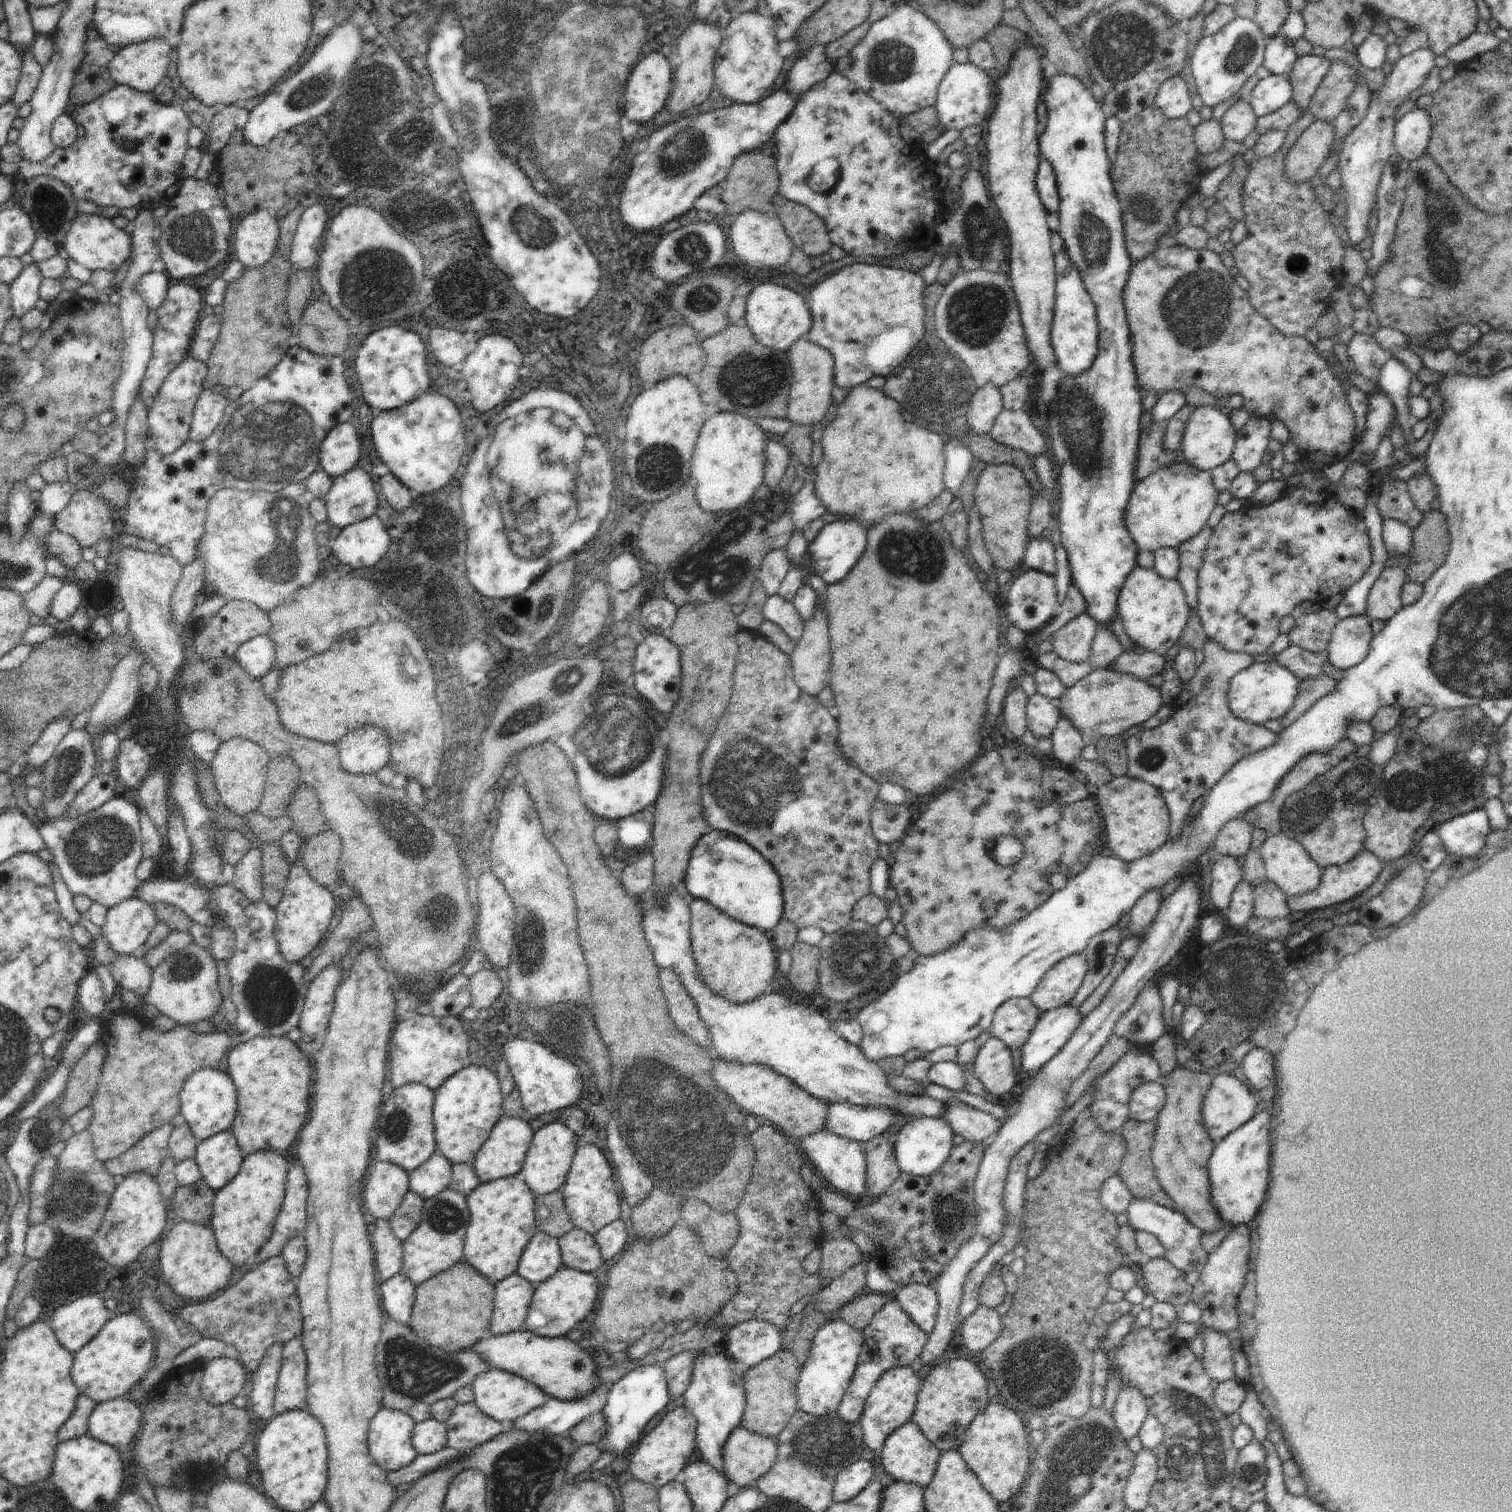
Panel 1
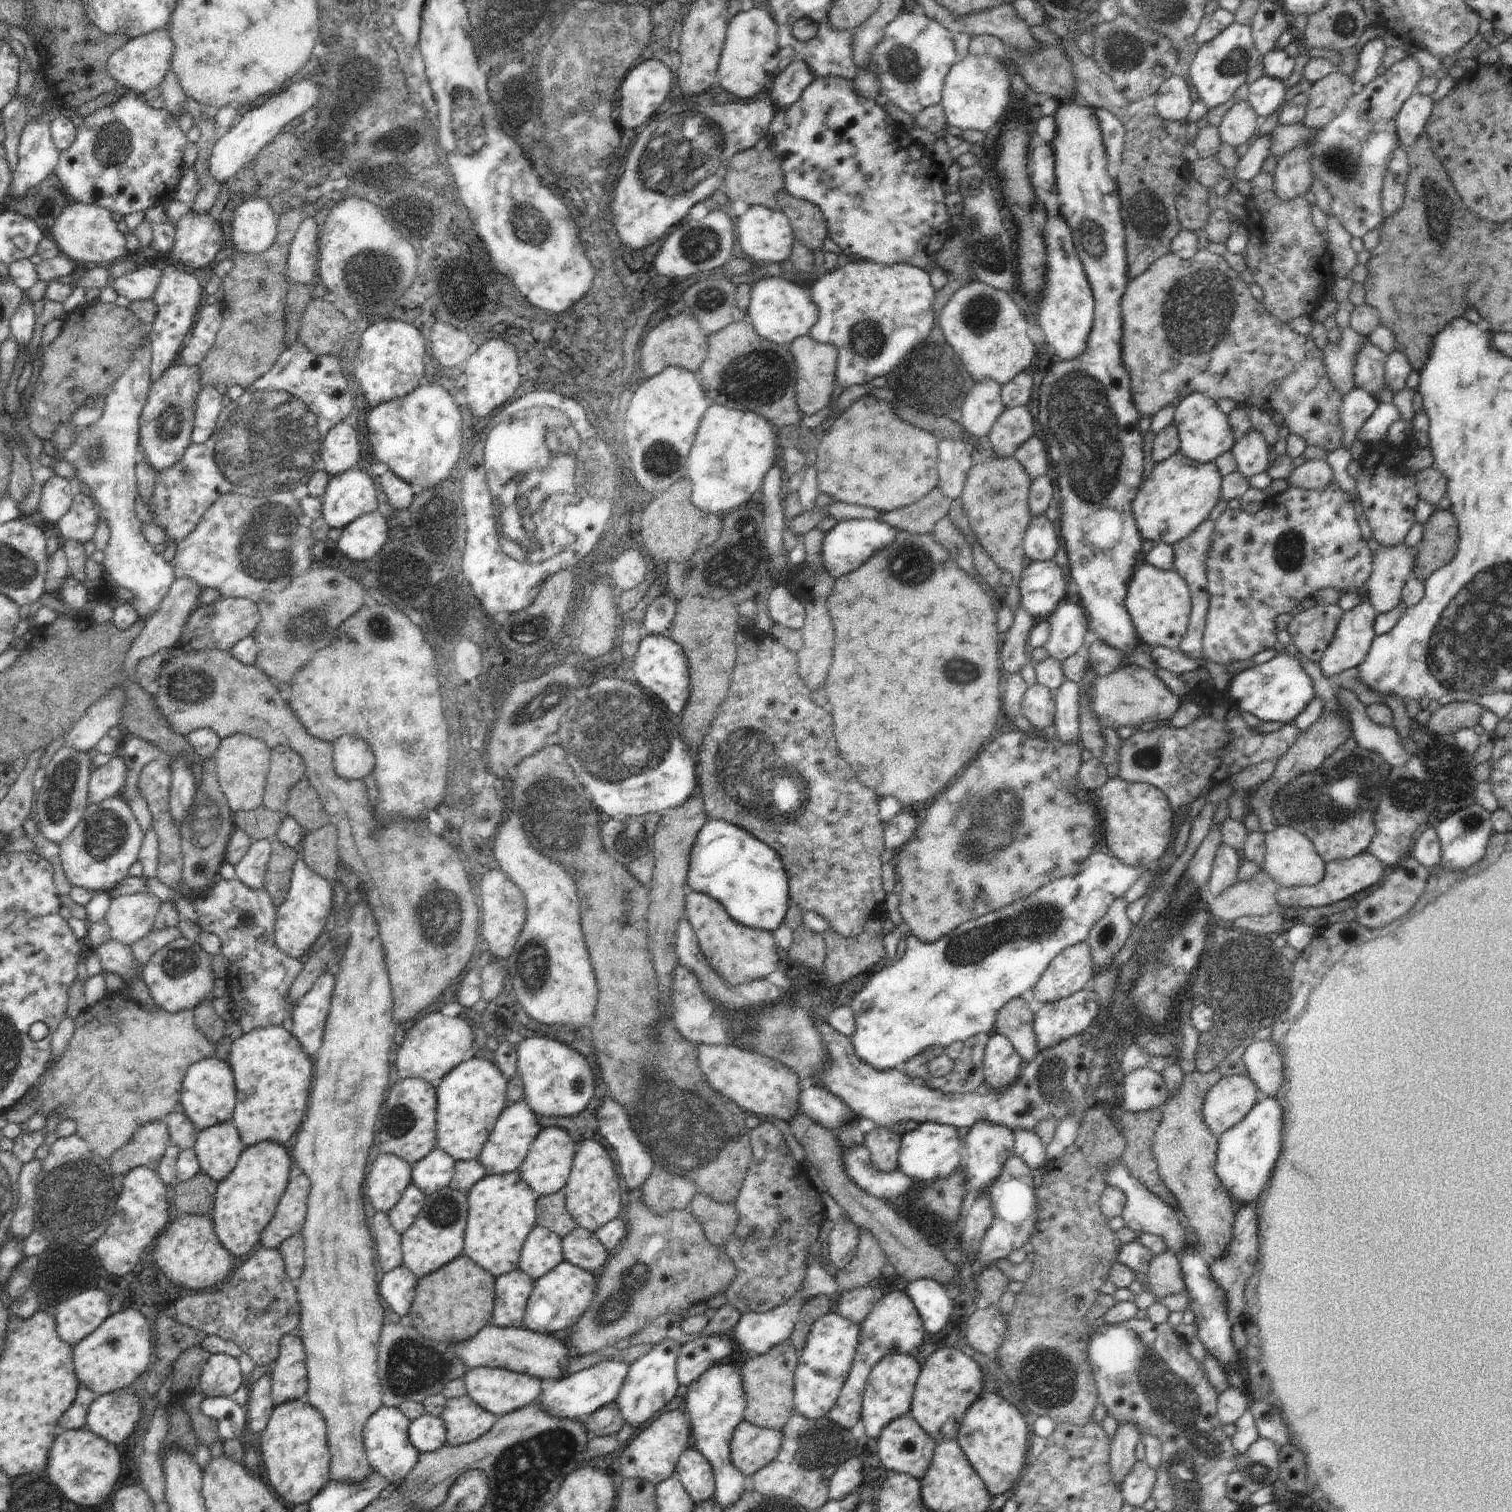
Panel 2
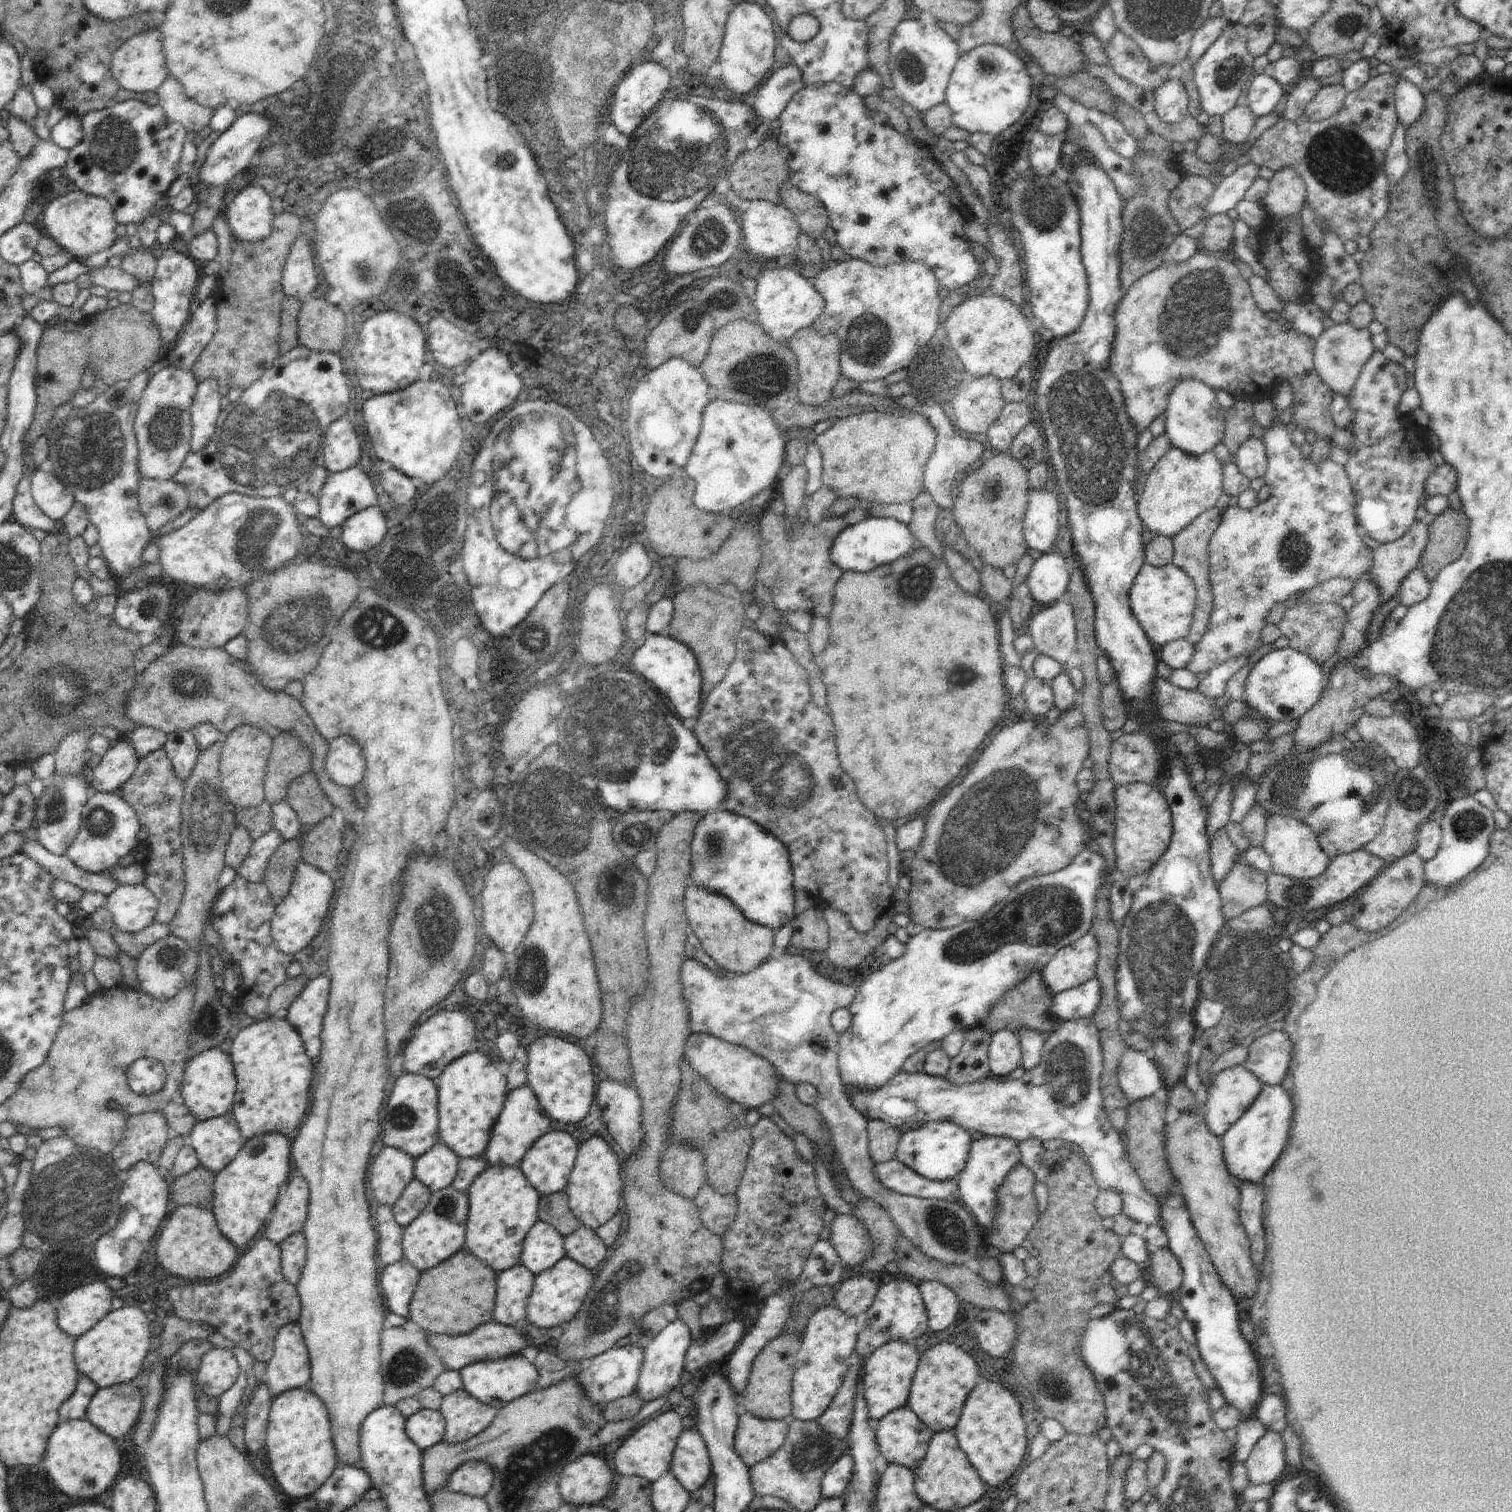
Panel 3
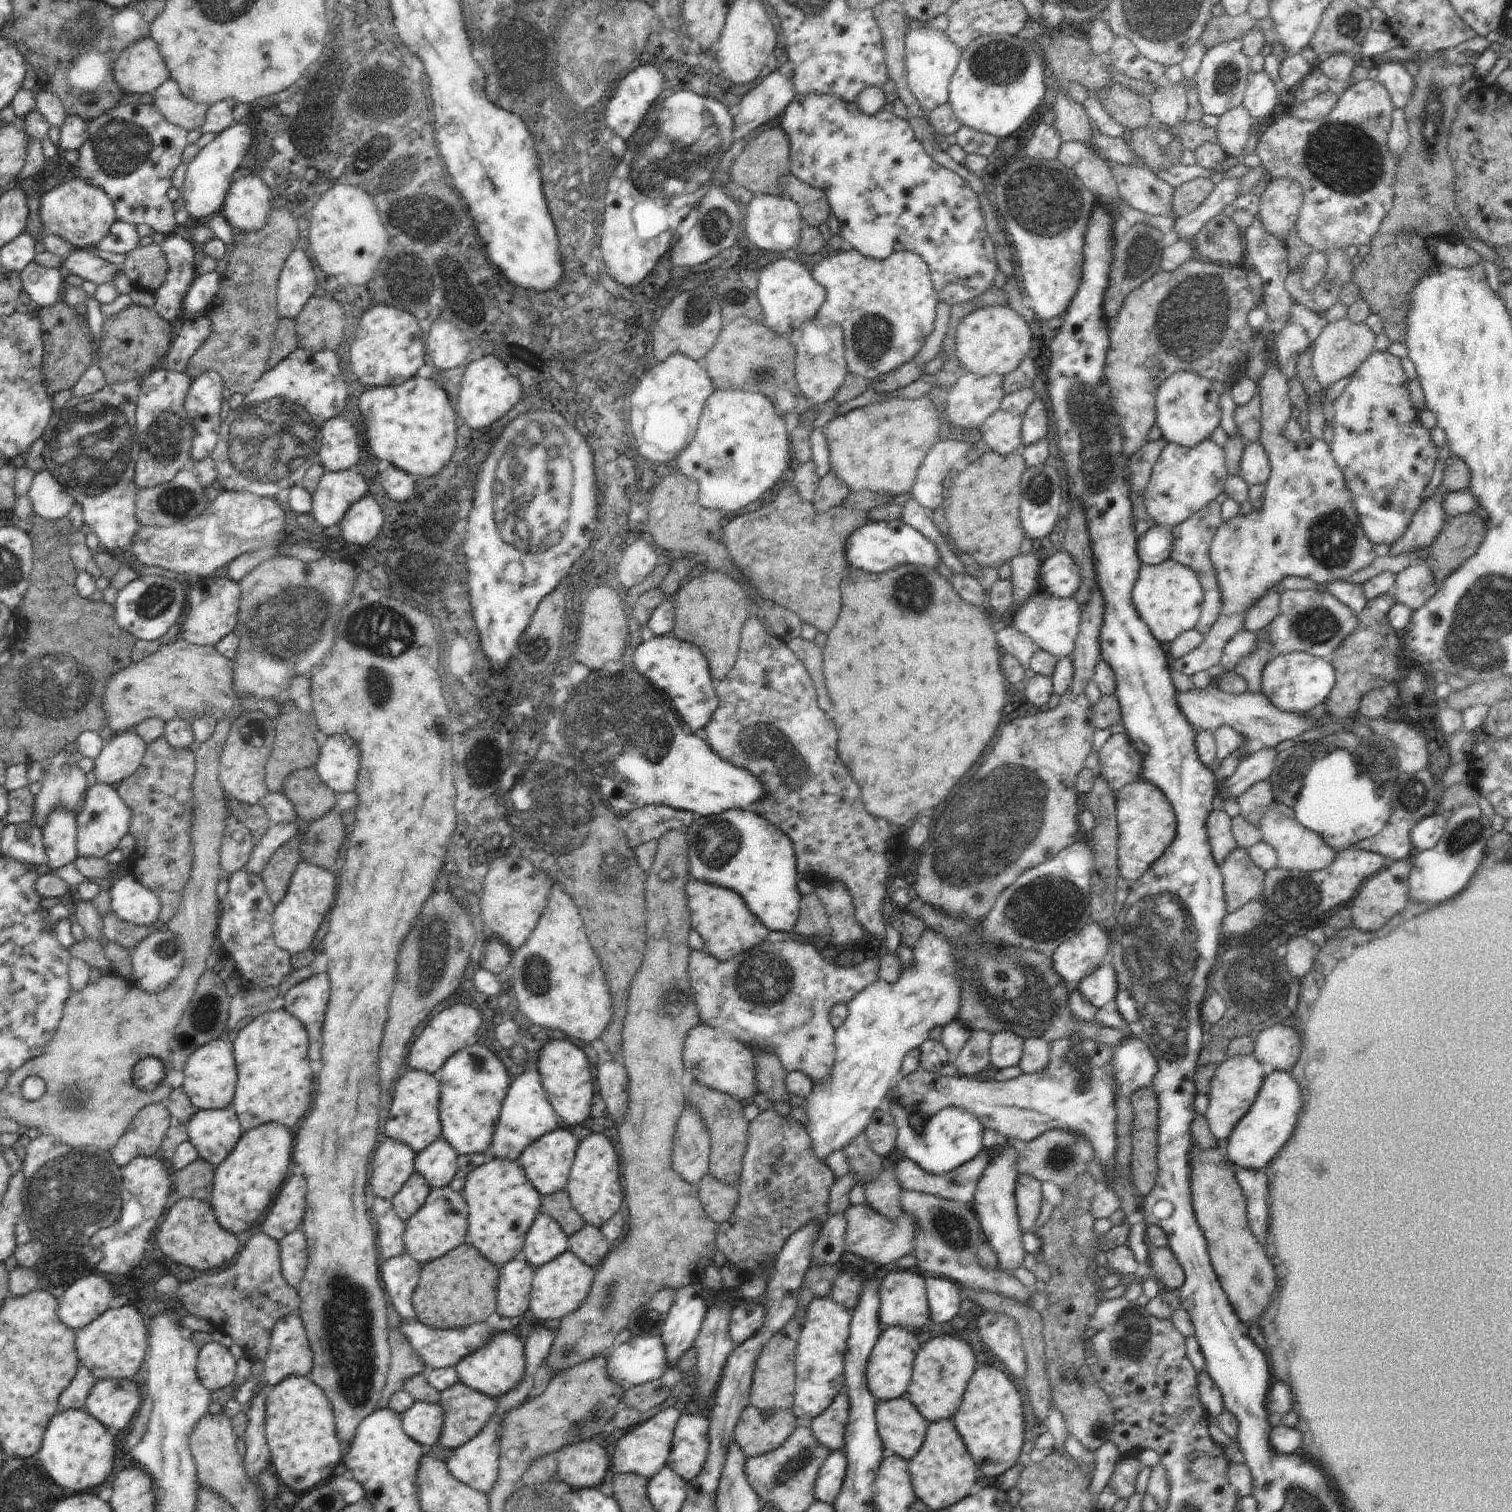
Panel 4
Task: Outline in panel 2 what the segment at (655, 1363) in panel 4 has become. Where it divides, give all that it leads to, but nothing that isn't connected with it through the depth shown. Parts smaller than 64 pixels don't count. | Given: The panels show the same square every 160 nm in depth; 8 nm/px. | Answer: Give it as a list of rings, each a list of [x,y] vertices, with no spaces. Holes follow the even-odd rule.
[[[604,1361],[588,1370],[562,1377],[548,1390],[542,1392],[538,1399],[540,1408],[551,1417],[580,1422],[595,1410],[615,1402],[628,1374],[629,1366],[624,1361]]]

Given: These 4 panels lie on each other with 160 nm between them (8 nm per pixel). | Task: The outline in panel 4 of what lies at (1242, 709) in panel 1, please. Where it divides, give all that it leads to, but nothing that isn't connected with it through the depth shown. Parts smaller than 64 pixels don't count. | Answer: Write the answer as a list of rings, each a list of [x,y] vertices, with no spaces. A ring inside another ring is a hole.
[[[1304,651],[1282,653],[1262,669],[1260,693],[1281,711],[1305,713],[1326,700],[1333,689],[1335,676],[1335,668],[1329,659],[1321,659]]]

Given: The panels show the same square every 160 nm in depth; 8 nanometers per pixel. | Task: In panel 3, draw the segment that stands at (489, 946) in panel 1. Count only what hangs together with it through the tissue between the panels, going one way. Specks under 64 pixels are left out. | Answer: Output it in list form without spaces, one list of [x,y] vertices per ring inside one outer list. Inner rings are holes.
[[[500,858],[485,876],[485,885],[481,892],[481,906],[478,909],[480,926],[488,938],[500,949],[514,952],[524,940],[534,918],[534,905],[529,883],[520,869],[512,865],[510,860]]]

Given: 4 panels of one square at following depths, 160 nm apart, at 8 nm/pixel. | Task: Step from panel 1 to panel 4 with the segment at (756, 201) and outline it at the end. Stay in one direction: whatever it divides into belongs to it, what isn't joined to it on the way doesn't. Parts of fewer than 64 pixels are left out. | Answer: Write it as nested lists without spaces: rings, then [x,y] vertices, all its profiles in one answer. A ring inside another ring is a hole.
[[[777,124],[767,125],[760,130],[758,136],[750,140],[744,152],[732,164],[732,178],[728,180],[730,188],[743,187],[754,194],[782,196],[782,188],[778,180],[781,176],[791,174],[790,169],[790,138]]]

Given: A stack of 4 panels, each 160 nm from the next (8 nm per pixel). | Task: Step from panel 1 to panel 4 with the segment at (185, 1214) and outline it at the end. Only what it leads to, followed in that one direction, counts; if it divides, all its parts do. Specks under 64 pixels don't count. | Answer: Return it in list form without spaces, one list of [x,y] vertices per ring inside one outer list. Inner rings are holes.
[[[199,1157],[187,1168],[176,1171],[172,1191],[180,1201],[182,1198],[198,1198],[209,1201],[212,1195],[213,1177],[216,1166]]]

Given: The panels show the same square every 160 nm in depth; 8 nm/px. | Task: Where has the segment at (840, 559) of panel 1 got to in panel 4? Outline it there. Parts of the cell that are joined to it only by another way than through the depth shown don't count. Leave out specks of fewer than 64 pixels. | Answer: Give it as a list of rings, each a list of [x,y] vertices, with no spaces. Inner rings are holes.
[[[900,519],[879,521],[864,524],[862,528],[854,530],[846,540],[846,560],[855,569],[871,573],[885,573],[887,570],[904,565],[922,565],[942,571],[944,561],[936,544],[916,530],[912,525]]]

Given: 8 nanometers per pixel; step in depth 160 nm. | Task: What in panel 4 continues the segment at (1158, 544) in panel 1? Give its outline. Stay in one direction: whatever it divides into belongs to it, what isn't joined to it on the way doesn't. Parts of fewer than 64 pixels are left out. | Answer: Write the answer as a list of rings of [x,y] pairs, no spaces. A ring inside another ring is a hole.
[[[1211,438],[1189,449],[1176,443],[1167,443],[1153,466],[1143,492],[1145,510],[1156,525],[1173,530],[1225,491],[1227,475],[1225,450]]]

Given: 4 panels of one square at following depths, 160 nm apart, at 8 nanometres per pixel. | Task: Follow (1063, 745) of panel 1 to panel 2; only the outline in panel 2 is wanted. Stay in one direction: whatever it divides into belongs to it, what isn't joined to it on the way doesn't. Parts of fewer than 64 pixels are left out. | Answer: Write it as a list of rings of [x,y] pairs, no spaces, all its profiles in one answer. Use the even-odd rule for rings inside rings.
[[[1065,680],[1056,690],[1055,717],[1053,725],[1058,737],[1064,744],[1071,745],[1080,741],[1081,686],[1074,681]]]

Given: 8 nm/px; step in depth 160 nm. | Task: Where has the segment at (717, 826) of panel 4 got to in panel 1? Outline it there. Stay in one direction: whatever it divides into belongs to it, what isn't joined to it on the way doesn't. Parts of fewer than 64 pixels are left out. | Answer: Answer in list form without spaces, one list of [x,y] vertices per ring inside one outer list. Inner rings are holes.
[[[711,830],[692,849],[683,882],[695,899],[704,899],[732,918],[773,931],[783,918],[783,890],[774,867],[747,842],[726,831]]]

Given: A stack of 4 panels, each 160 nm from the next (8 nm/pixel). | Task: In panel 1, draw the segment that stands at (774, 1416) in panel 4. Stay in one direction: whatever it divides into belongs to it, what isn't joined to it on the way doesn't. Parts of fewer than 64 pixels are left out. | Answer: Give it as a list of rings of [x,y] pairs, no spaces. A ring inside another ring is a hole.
[[[740,1426],[724,1445],[723,1474],[744,1489],[775,1465],[777,1448],[776,1437],[765,1437]]]

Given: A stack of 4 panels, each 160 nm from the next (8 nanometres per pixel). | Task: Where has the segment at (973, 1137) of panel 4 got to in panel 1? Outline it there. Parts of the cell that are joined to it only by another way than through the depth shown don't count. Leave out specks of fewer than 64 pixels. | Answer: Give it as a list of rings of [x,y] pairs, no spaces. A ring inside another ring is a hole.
[[[920,1117],[909,1121],[898,1131],[895,1141],[895,1157],[904,1174],[927,1177],[934,1174],[950,1158],[955,1147],[952,1127],[942,1118]]]

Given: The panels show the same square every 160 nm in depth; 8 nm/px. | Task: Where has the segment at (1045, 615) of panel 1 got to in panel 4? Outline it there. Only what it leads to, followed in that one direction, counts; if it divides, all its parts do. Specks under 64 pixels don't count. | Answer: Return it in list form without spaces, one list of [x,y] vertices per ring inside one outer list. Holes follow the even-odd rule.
[[[1058,551],[1041,562],[1039,590],[1056,597],[1073,597],[1080,588],[1080,568],[1066,551]]]

